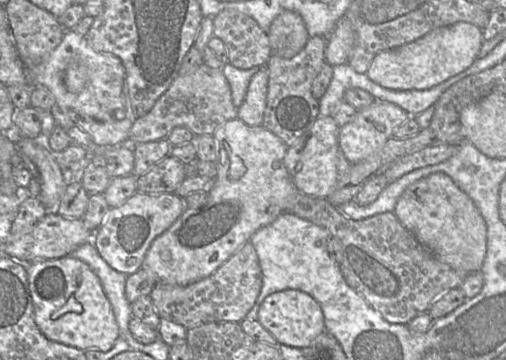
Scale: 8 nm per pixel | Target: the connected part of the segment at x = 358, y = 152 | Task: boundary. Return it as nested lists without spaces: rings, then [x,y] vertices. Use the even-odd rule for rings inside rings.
[[[376,100],[370,106],[358,110],[354,118],[340,128],[339,147],[351,164],[361,162],[382,149],[387,140],[393,136],[394,131],[410,117],[405,110],[395,104]]]

